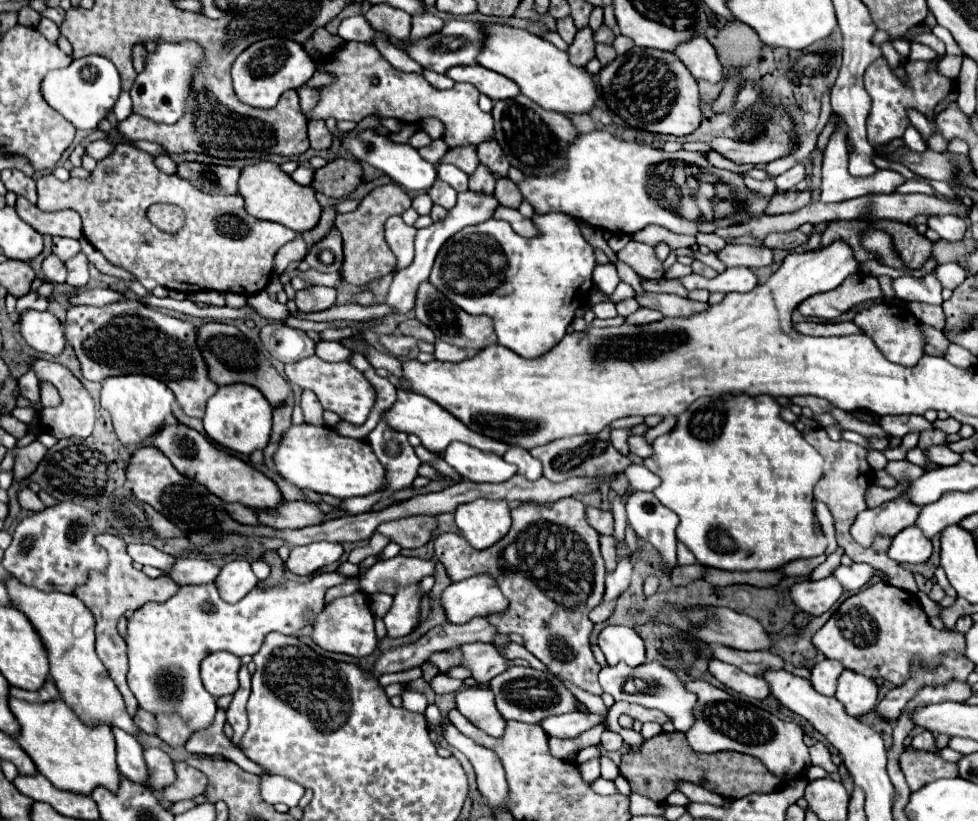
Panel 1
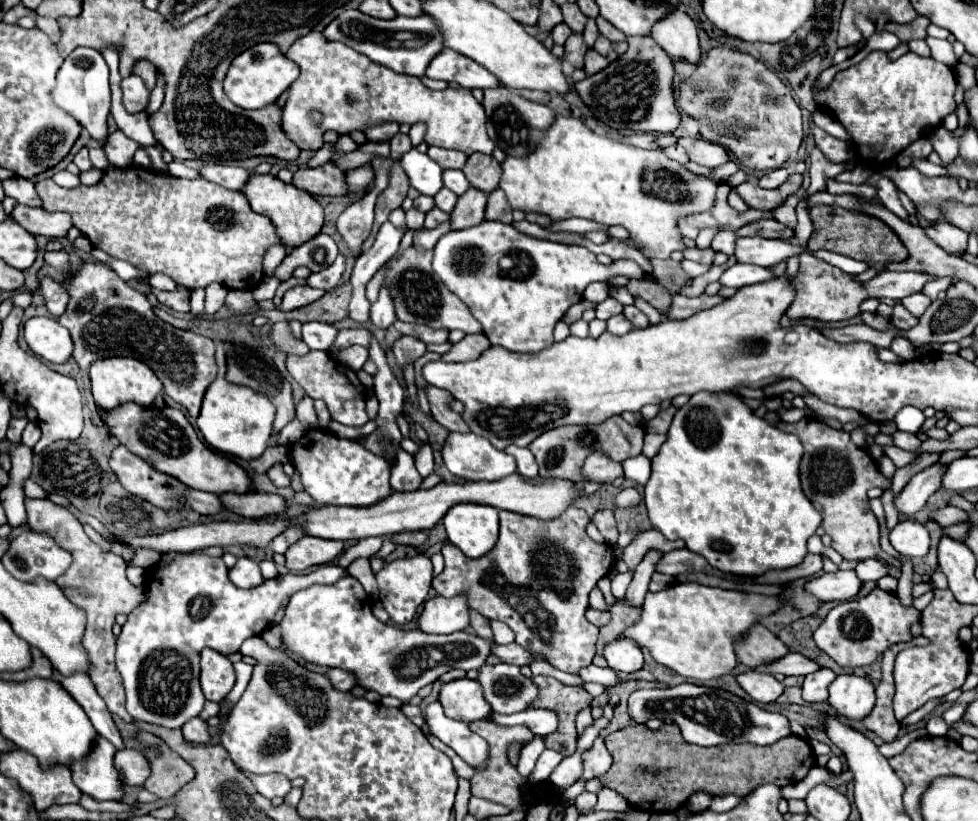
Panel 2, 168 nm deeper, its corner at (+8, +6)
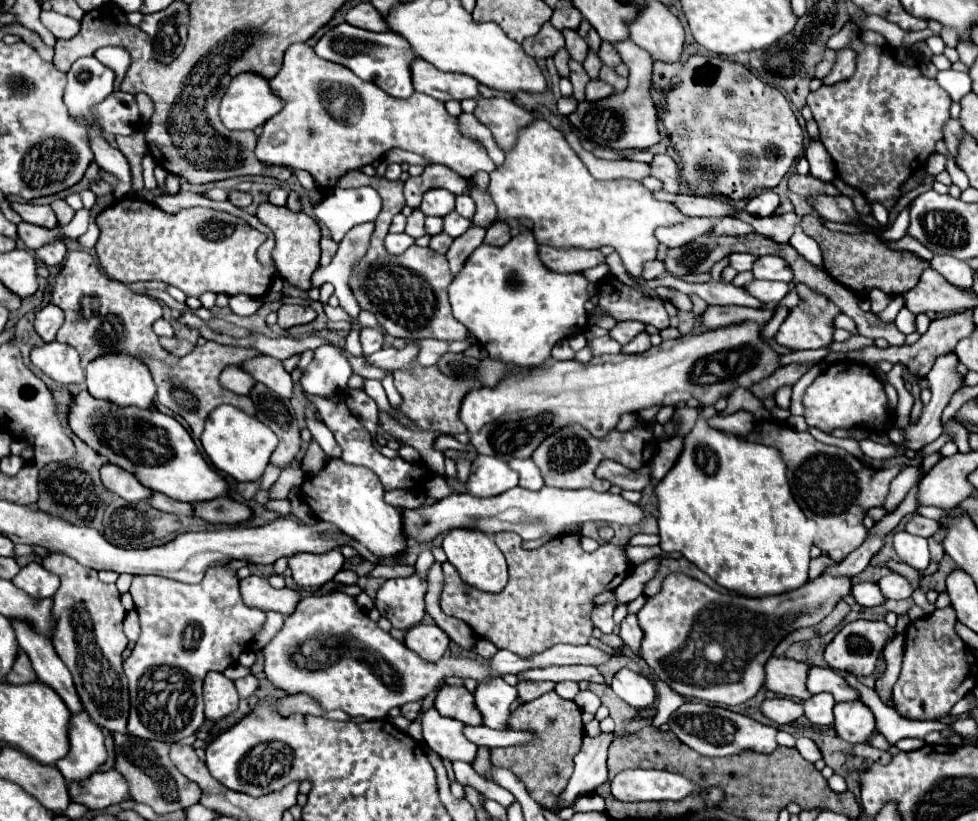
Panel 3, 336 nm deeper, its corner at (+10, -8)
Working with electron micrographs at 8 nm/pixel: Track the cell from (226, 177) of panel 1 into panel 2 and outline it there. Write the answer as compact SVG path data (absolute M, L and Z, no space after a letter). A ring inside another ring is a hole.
M214 164L214 166L204 166L200 168L202 178L216 182L228 190L242 190L250 178L250 172L238 166L228 166L228 164Z

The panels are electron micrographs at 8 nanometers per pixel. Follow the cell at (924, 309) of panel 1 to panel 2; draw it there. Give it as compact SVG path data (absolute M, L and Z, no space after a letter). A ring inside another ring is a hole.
M912 294L908 298L902 300L902 306L916 318L920 318L924 314L924 310L930 306L930 298L924 294Z

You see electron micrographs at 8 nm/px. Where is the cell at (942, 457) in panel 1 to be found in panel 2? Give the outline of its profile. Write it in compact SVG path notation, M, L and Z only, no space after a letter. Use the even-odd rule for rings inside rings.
M894 432L892 442L894 442L894 446L904 448L904 450L916 450L916 446L920 446L920 440L908 432Z

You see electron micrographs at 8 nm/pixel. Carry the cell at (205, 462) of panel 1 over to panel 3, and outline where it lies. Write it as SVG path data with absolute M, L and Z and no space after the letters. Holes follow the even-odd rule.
M82 390L74 396L68 424L72 432L90 448L106 456L108 462L134 474L146 488L154 492L162 492L174 500L192 504L228 496L226 480L208 466L188 430L178 420L158 412L156 408L118 408L110 402L96 400L88 394L88 390Z

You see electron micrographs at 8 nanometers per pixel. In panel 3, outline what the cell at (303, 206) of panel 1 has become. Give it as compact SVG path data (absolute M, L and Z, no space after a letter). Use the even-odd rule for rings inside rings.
M262 202L258 206L256 216L274 234L276 246L272 250L272 258L276 262L280 276L286 278L296 288L308 290L312 272L318 268L318 260L320 260L320 226L318 226L318 222L312 220L310 216L306 216L304 212L290 212L286 206L276 206L270 202Z

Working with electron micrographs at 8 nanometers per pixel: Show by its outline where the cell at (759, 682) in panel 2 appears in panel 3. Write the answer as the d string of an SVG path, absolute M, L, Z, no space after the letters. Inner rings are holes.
M772 698L772 700L764 700L760 704L760 710L764 716L768 716L770 720L778 722L778 724L790 724L794 722L798 716L804 714L802 704L796 704L790 698Z

